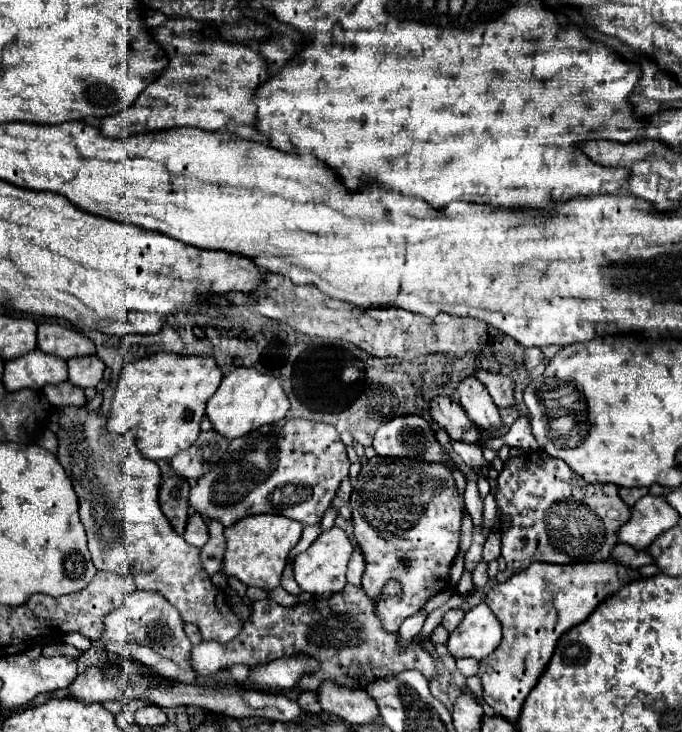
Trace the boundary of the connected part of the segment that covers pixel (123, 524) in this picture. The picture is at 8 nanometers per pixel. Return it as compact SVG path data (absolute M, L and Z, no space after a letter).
M65 408L61 410L61 428L57 432L57 460L65 468L79 496L81 522L89 538L89 552L95 568L109 572L131 572L137 578L139 588L163 594L179 610L183 620L189 620L195 626L199 626L203 640L219 640L221 644L229 642L229 638L235 638L241 632L243 622L229 608L225 594L211 584L209 574L201 568L199 548L187 544L183 536L175 534L175 530L163 516L157 502L161 482L159 466L141 456L141 452L135 446L135 436L109 434L103 428L105 422L107 418L99 416L99 412L87 412L85 408Z

